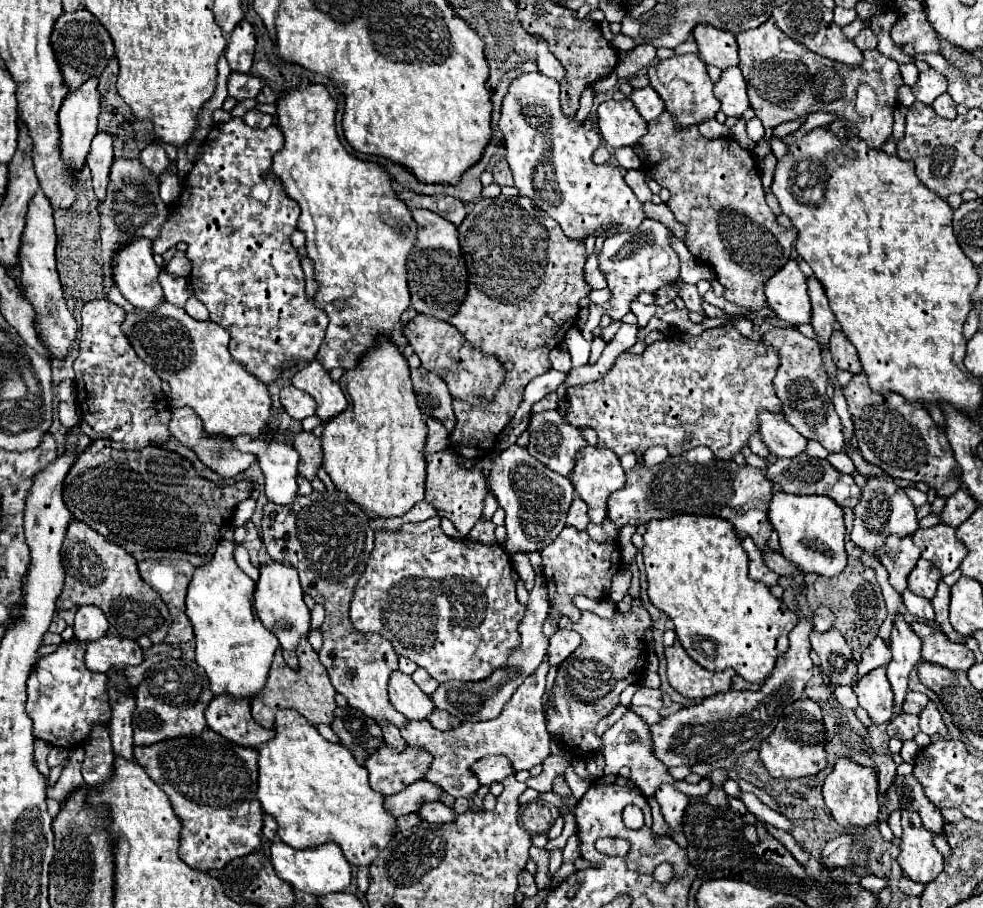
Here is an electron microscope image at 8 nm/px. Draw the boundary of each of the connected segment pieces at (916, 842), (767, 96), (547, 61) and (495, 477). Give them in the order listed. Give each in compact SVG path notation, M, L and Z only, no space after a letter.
M905 808L901 812L901 826L901 854L897 860L905 876L915 882L927 884L943 870L943 856L935 848L933 836L923 828L915 810Z
M773 18L755 30L739 32L739 68L747 82L751 108L765 128L807 118L813 112L831 112L835 120L829 124L839 140L847 140L847 132L863 138L867 146L881 150L893 132L893 112L897 108L897 92L903 86L899 64L879 50L865 50L863 64L855 68L839 64L831 58L807 50L803 44L785 36Z
M537 36L537 60L535 60L535 64L537 64L537 68L539 68L541 74L551 76L551 78L557 78L557 80L563 78L563 66L549 52L549 44L541 36Z
M511 444L509 448L501 450L495 458L491 458L489 486L499 506L505 510L507 542L503 546L509 554L515 554L519 550L543 550L565 528L567 508L573 500L571 480L539 464L539 460L533 460L533 456L523 446Z

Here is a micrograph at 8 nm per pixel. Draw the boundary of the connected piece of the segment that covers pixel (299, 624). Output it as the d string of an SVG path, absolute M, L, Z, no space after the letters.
M281 562L261 564L259 570L261 570L261 578L257 580L257 590L255 590L255 612L259 614L259 620L263 622L263 626L279 638L285 662L293 670L299 670L297 644L301 638L307 638L311 632L311 610L307 608L303 600L299 576L295 568L281 564Z

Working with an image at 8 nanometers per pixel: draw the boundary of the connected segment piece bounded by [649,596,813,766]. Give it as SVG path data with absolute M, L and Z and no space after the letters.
M797 596L797 602L803 618L799 618L799 624L789 634L789 650L777 660L771 676L761 684L759 692L721 692L719 696L711 696L711 700L681 708L679 712L649 726L653 734L655 756L663 760L663 764L711 764L731 754L739 756L743 752L759 748L761 740L765 740L773 732L783 708L801 698L803 688L813 676L813 662L809 658L809 632L813 630L813 614L803 596Z

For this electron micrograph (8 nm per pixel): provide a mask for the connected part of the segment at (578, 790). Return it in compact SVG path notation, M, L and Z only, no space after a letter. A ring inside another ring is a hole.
M569 765L565 771L564 778L571 789L572 795L577 801L582 798L582 796L587 792L589 786L591 785L590 782L587 783L582 778L579 778L571 765Z

